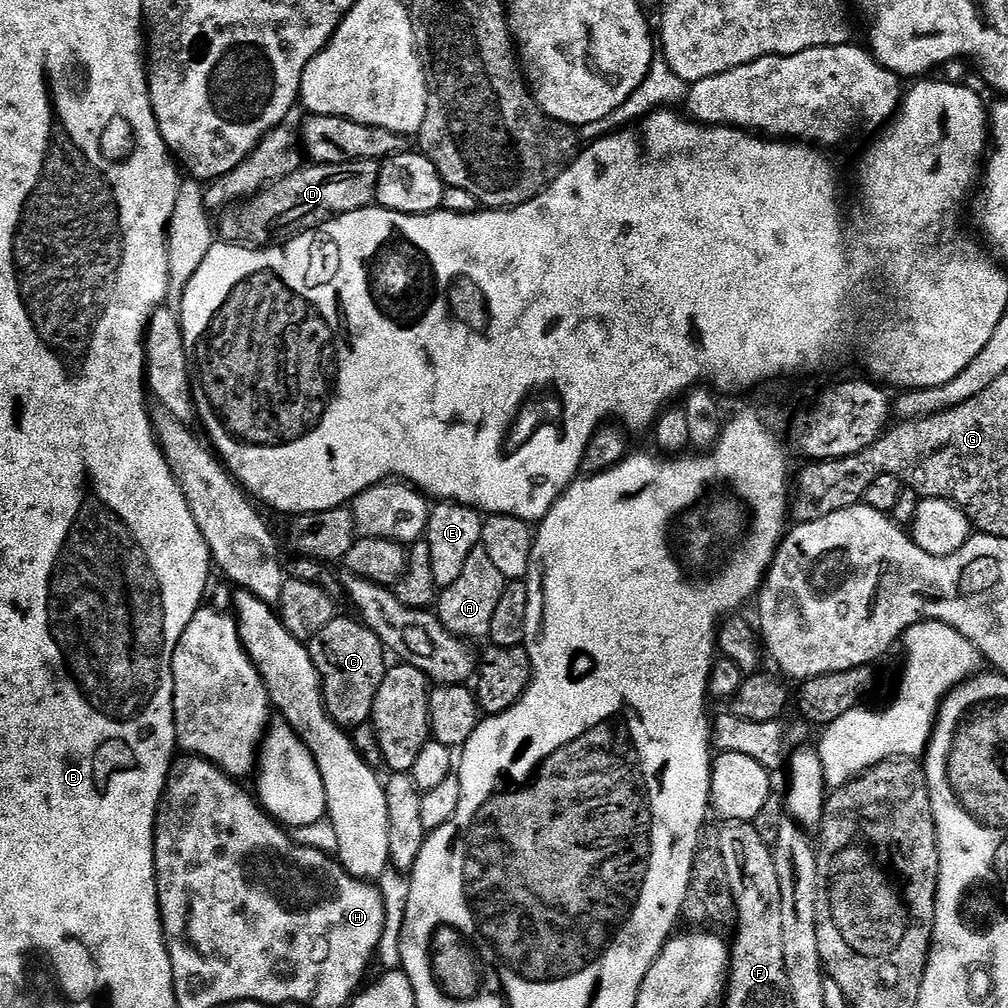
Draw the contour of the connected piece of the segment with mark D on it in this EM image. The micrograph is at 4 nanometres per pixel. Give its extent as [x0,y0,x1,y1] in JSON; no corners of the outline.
[218,160,380,248]

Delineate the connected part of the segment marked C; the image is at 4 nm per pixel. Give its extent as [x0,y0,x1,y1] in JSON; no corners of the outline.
[308,618,386,730]

